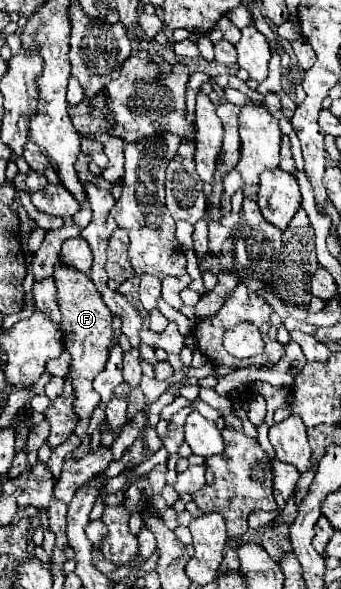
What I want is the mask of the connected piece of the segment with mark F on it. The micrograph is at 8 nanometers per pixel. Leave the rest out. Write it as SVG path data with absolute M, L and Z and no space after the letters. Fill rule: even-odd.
M56 263L54 281L58 287L58 305L62 311L60 327L62 327L62 331L66 331L64 349L72 355L68 379L72 381L72 387L74 387L74 413L78 415L78 425L76 425L74 433L82 439L80 447L74 449L74 459L82 459L84 455L90 453L90 437L86 433L86 427L90 423L92 411L100 403L100 393L92 387L92 381L106 367L108 355L114 347L114 329L112 329L114 315L102 303L102 297L98 295L94 283L80 271L74 271L74 269L68 269L68 267Z

